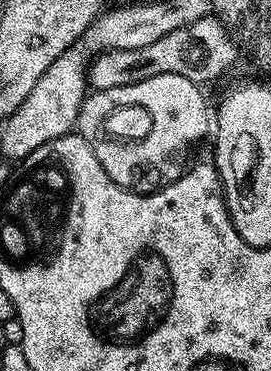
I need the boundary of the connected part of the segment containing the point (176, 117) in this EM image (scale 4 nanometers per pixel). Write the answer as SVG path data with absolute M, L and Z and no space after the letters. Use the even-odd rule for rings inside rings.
M152 76L146 80L140 80L131 86L124 88L112 88L111 90L96 90L87 93L82 107L78 113L77 133L88 140L88 144L94 147L96 156L100 164L104 164L104 172L112 176L116 184L120 184L126 190L138 194L138 186L148 186L140 188L140 194L153 194L155 190L161 190L168 182L174 181L174 177L166 176L164 168L167 168L167 158L171 154L176 154L177 144L180 140L191 138L194 142L201 141L210 130L208 128L208 104L199 83L187 80L184 76ZM124 106L142 106L150 112L152 116L152 128L146 138L129 143L115 140L105 140L98 142L98 134L103 129L106 117ZM130 150L134 154L139 154L142 158L130 158Z

